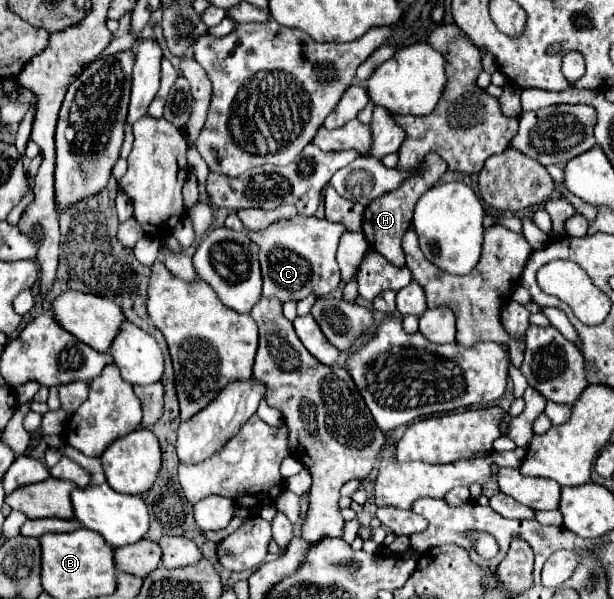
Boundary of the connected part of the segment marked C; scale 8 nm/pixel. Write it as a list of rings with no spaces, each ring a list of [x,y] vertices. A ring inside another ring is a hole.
[[[229,213],[229,217],[225,219],[225,227],[243,231],[251,241],[257,243],[265,297],[277,297],[281,303],[287,303],[287,301],[305,299],[307,295],[323,297],[339,287],[341,275],[339,275],[335,251],[337,251],[339,237],[345,231],[341,223],[297,215],[293,219],[275,221],[267,229],[251,231],[243,227],[237,213]]]

